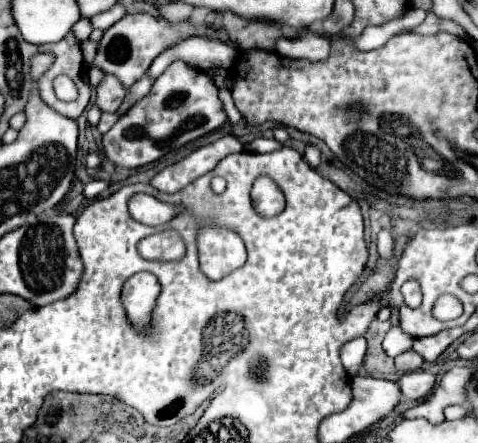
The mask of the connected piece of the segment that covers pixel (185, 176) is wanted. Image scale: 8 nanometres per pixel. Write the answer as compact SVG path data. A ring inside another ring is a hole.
M224 136L222 140L216 140L208 146L202 146L198 150L194 150L190 156L182 158L180 162L166 166L162 172L158 172L152 178L152 186L160 192L178 192L184 186L188 186L190 182L194 182L196 178L200 178L202 174L214 170L214 166L228 154L240 152L242 144L234 138L234 136Z

